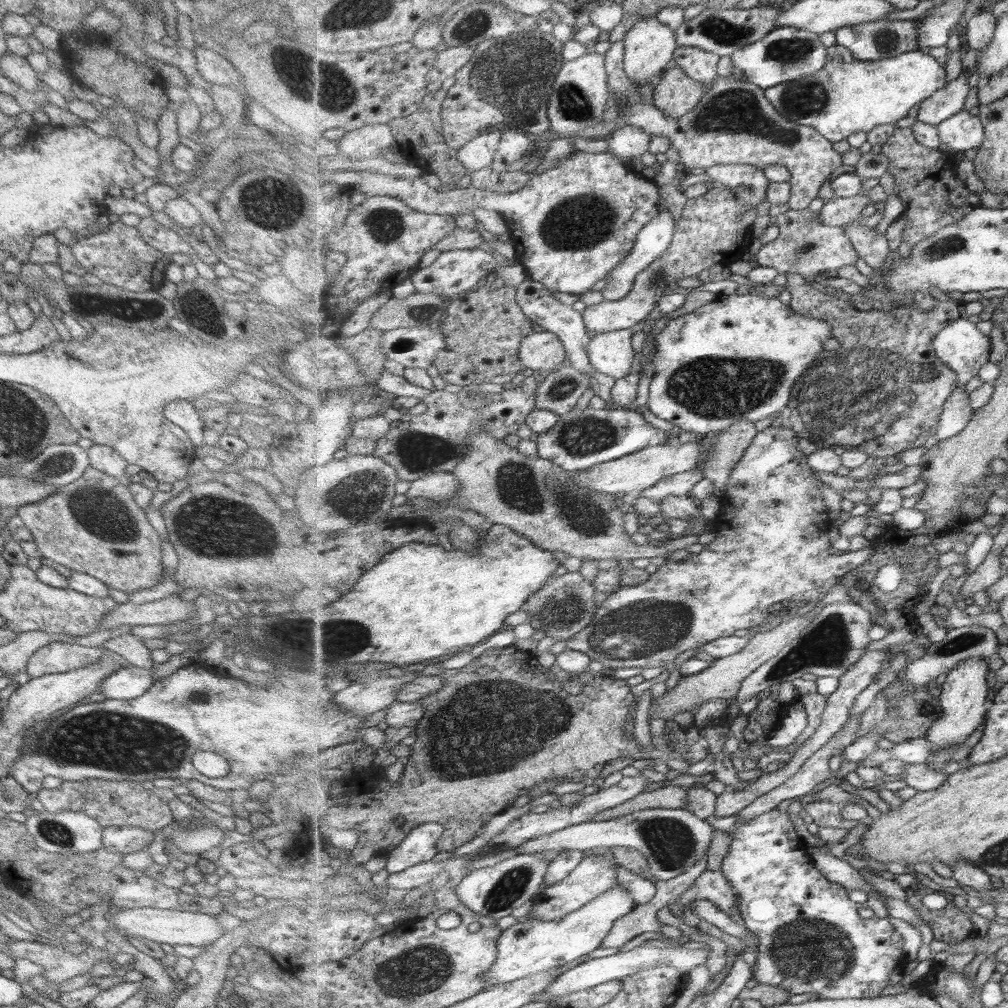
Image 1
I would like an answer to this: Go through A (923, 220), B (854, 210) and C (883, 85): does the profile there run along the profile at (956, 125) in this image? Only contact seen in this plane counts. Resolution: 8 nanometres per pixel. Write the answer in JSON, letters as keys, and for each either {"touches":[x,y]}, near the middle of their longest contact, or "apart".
{"A":{"touches":[955,149]},"B":"apart","C":"apart"}

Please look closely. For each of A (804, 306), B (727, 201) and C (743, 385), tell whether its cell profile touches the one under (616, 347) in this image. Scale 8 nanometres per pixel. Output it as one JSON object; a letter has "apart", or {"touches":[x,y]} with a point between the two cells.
{"A":"apart","B":{"touches":[612,331]},"C":"apart"}

